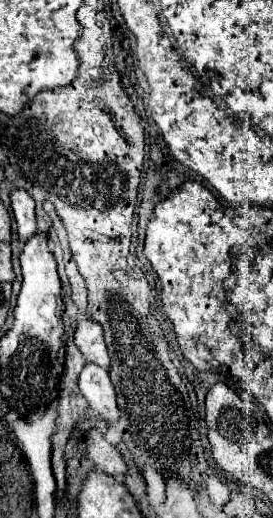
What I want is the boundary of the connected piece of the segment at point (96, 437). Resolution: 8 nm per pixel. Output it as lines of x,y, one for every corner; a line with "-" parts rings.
91,429
85,443
87,443
87,457
95,463
95,467
99,471
113,475
113,477
127,473
127,465
125,465
121,453
105,441
101,431

